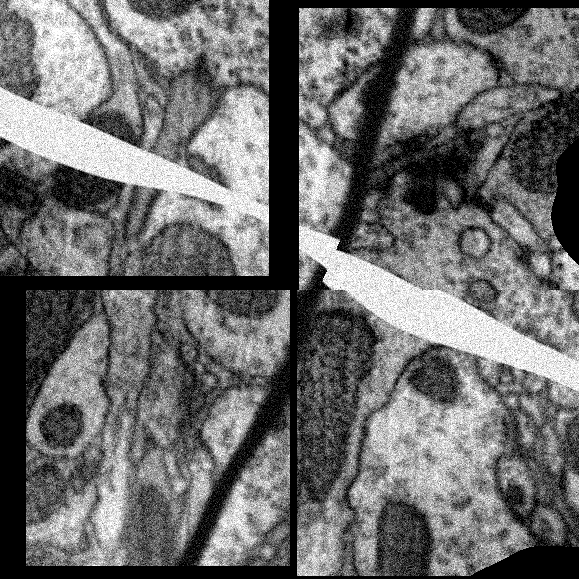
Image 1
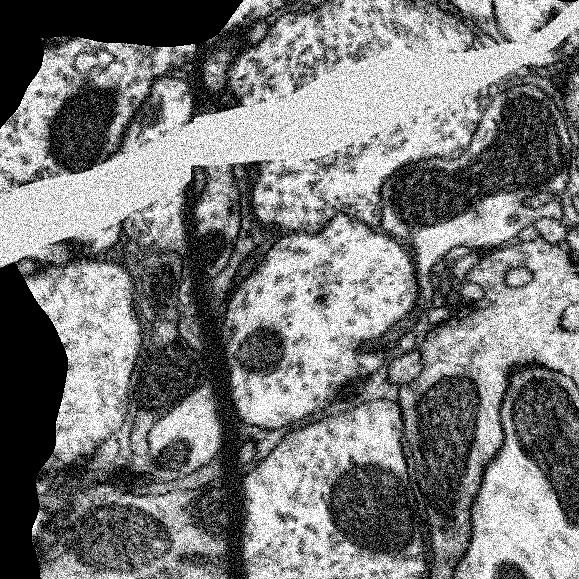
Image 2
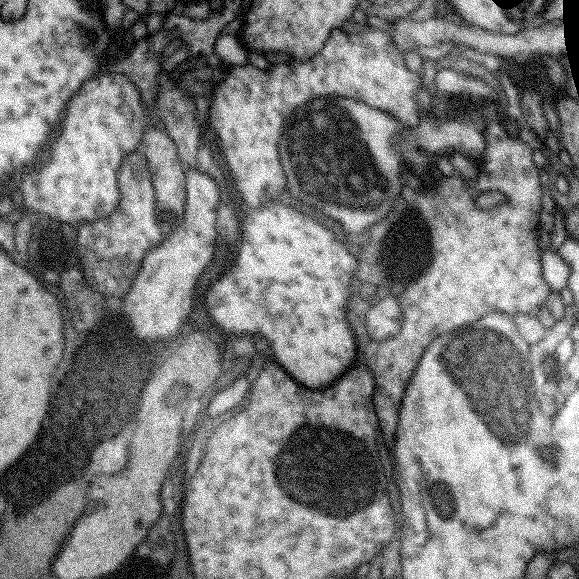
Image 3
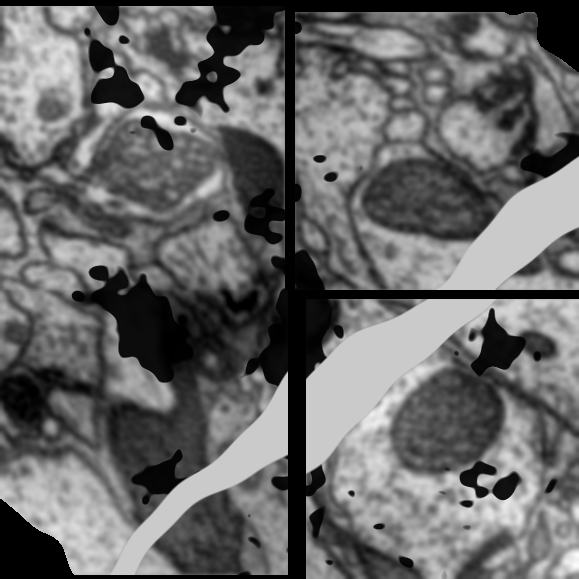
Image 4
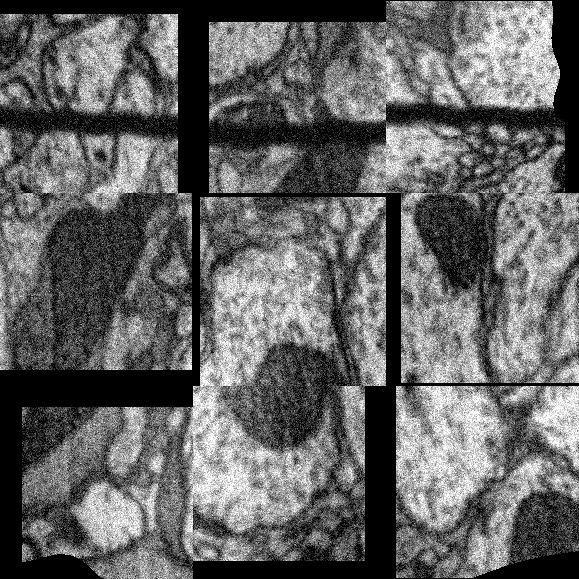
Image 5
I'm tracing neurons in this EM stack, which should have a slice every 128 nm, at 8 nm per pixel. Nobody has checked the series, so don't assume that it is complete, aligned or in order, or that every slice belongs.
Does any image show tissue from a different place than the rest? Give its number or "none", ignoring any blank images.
none

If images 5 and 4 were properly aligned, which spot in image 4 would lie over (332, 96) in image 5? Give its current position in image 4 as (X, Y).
(164, 89)

